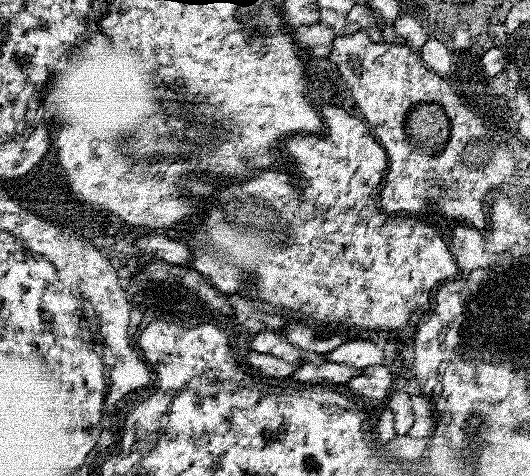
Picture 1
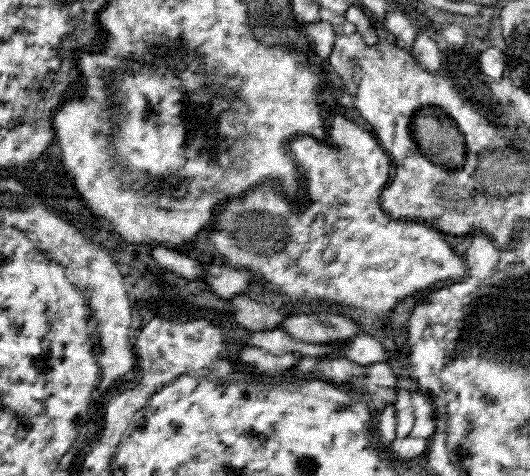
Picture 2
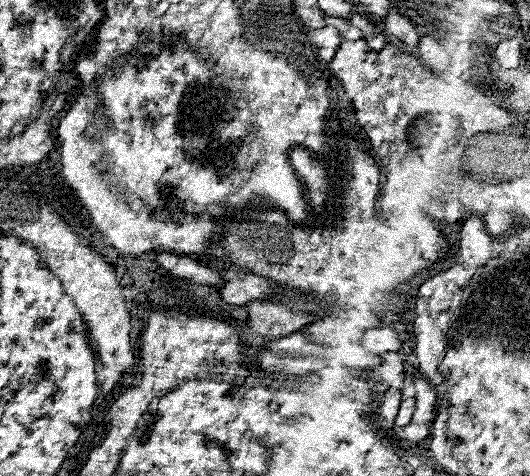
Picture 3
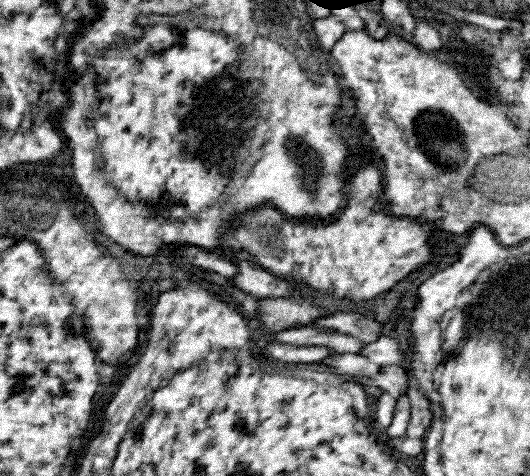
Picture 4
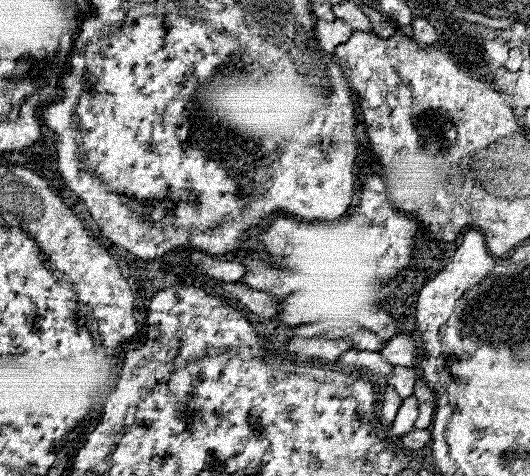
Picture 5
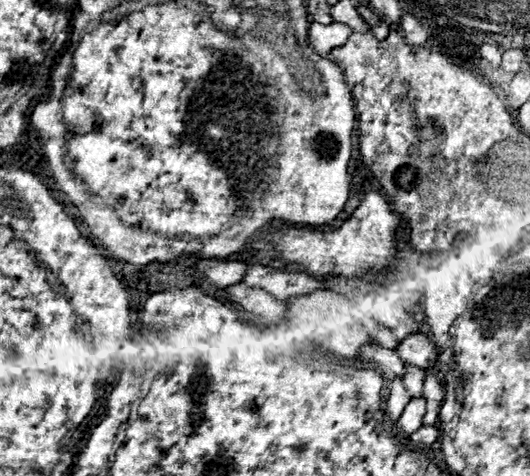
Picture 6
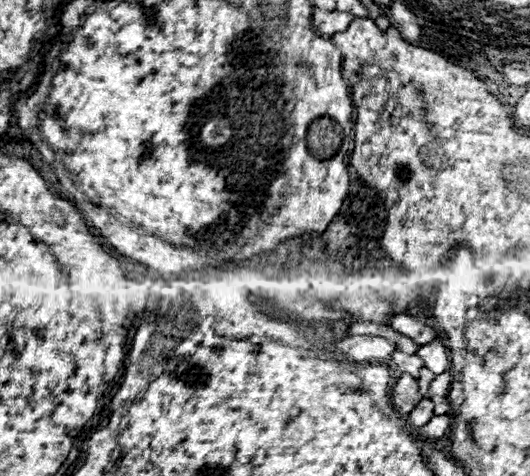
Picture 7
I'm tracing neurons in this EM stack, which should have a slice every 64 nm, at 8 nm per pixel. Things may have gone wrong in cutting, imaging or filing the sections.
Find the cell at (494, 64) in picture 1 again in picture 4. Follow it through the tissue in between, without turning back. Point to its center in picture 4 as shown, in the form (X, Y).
(513, 67)

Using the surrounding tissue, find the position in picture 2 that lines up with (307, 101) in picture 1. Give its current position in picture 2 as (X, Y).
(305, 99)

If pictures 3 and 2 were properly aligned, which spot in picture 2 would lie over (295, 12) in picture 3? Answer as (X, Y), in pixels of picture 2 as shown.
(297, 9)

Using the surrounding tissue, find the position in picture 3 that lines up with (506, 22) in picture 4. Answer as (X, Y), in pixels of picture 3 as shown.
(507, 10)

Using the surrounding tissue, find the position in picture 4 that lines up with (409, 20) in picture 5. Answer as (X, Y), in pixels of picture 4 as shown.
(407, 20)

